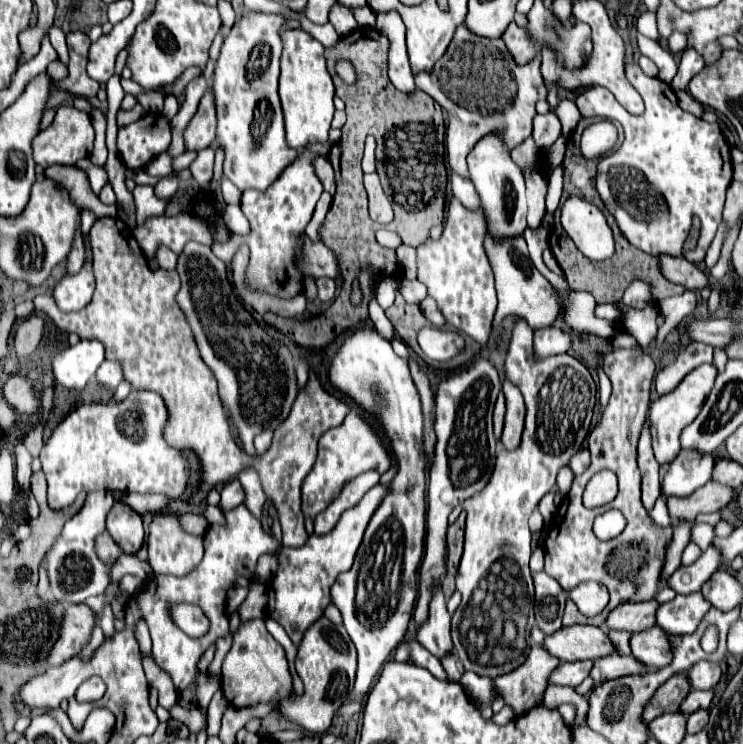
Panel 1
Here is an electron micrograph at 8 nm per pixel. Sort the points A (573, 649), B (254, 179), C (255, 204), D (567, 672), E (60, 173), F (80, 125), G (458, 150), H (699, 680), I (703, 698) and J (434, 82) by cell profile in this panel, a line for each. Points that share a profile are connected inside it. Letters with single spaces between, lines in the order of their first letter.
A
B
C
D
E
F
G J
H
I

